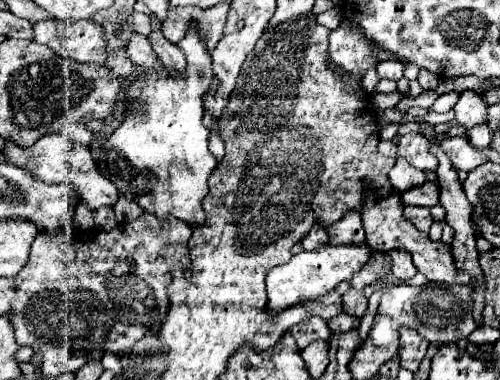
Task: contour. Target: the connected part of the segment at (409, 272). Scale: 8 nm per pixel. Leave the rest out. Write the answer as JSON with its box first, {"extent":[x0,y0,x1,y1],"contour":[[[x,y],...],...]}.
{"extent":[384,249,416,279],"contour":[[[392,249],[392,251],[384,251],[386,259],[390,261],[390,271],[394,273],[396,279],[410,279],[416,273],[416,267],[412,263],[412,257],[408,255],[408,251],[402,249]]]}

